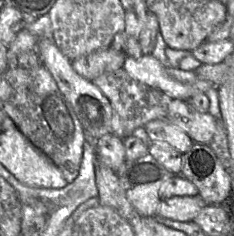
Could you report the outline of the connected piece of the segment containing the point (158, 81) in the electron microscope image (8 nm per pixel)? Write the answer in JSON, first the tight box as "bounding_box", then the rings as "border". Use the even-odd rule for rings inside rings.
{"bounding_box":[123,54,218,101],"border":[[[143,54],[139,58],[127,56],[123,69],[139,82],[161,90],[174,99],[188,101],[196,91],[205,93],[214,88],[218,90],[218,86],[208,80],[198,78],[193,84],[175,80],[152,54]]]}

